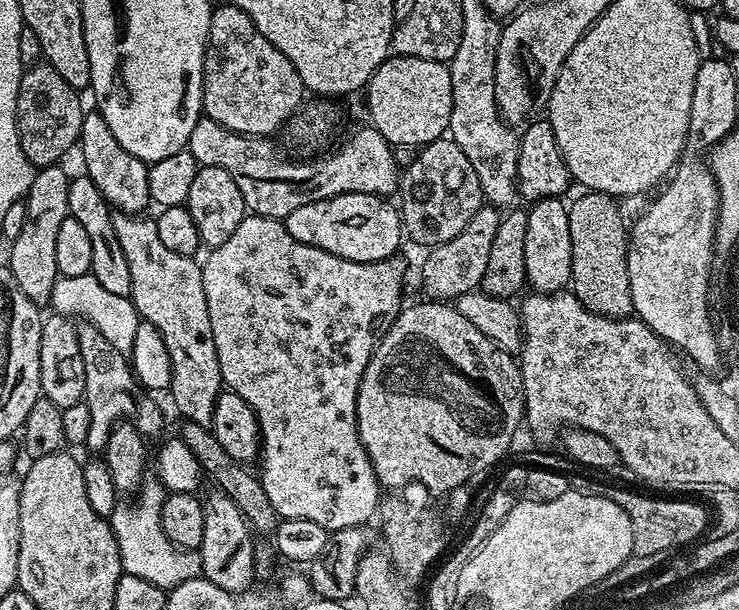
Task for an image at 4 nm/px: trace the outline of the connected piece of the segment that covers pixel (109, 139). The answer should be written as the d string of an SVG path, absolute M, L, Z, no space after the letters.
M85 111L82 118L82 130L78 141L78 153L84 159L83 171L92 179L94 186L102 194L102 198L116 212L140 214L144 207L150 204L150 178L148 165L144 161L134 158L130 150L125 150L114 138L110 126L106 126L106 118L102 118L99 111Z

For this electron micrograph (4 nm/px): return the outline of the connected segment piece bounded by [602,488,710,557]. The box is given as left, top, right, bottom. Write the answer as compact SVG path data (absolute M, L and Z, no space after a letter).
M604 488L602 494L626 510L634 530L633 556L658 554L663 557L683 544L695 545L705 535L710 524L710 512L703 503L695 504L692 500L659 500L656 496L643 496L628 488Z

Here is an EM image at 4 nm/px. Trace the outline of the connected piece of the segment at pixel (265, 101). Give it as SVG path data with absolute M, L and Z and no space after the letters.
M230 2L213 7L204 55L203 115L231 132L268 138L301 111L304 96L304 83L290 58L261 34L247 14Z

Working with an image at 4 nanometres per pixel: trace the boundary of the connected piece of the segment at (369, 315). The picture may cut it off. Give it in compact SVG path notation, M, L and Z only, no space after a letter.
M251 214L245 215L244 220L238 222L238 230L234 230L234 234L230 234L230 238L222 242L222 246L211 249L207 255L208 257L202 260L202 286L206 290L206 310L210 310L210 330L214 330L214 350L218 350L218 366L222 370L224 384L240 395L256 412L262 445L258 457L258 475L266 490L266 498L270 498L270 506L274 506L277 517L286 520L306 518L310 522L318 522L318 526L327 528L329 533L367 525L367 520L381 507L382 489L376 481L374 466L368 461L368 455L358 434L358 386L380 337L390 330L401 310L400 299L404 296L403 255L397 254L388 260L379 260L373 264L350 262L326 250L318 250L318 246L306 246L306 242L298 242L298 238L293 238L290 230L286 230L283 220Z

